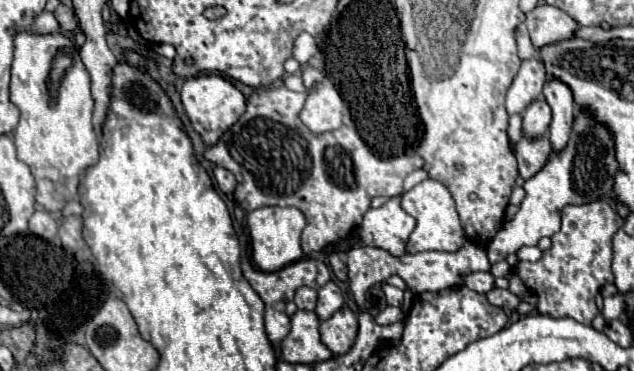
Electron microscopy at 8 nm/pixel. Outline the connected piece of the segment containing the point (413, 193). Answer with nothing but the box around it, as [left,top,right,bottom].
[402,179,466,253]

